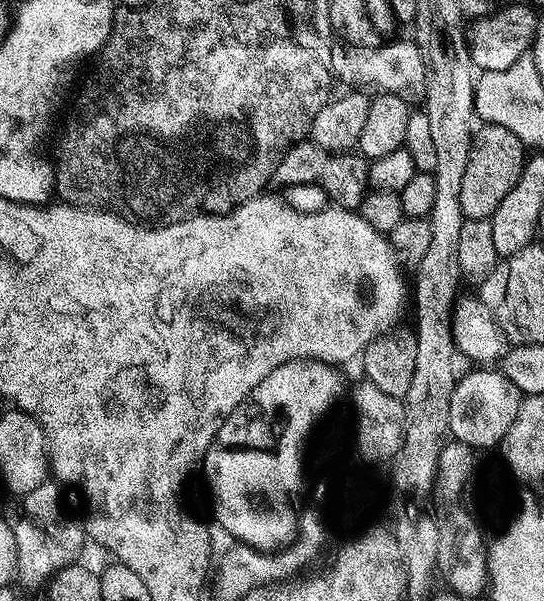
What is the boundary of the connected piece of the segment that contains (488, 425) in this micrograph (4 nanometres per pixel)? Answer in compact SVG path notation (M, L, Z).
M490 369L472 370L461 376L454 393L451 394L448 428L449 434L457 442L482 451L499 446L510 425L514 425L514 417L518 417L522 402L522 392L512 379L507 379L501 372L492 373Z

